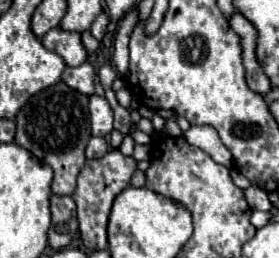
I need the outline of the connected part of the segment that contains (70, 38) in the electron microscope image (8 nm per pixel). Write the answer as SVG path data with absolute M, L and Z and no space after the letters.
M52 28L42 38L42 44L48 50L60 54L68 66L76 66L76 64L86 62L88 54L86 54L86 48L80 40L80 32L68 32L68 30L62 30L62 28Z

